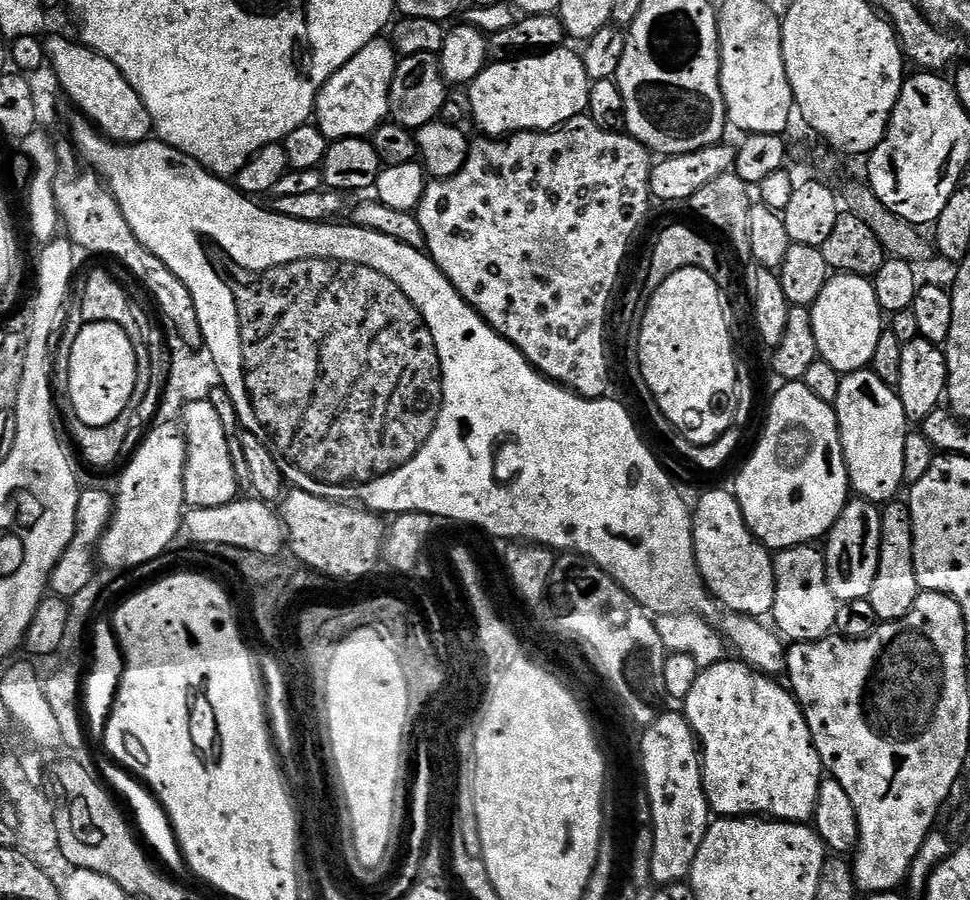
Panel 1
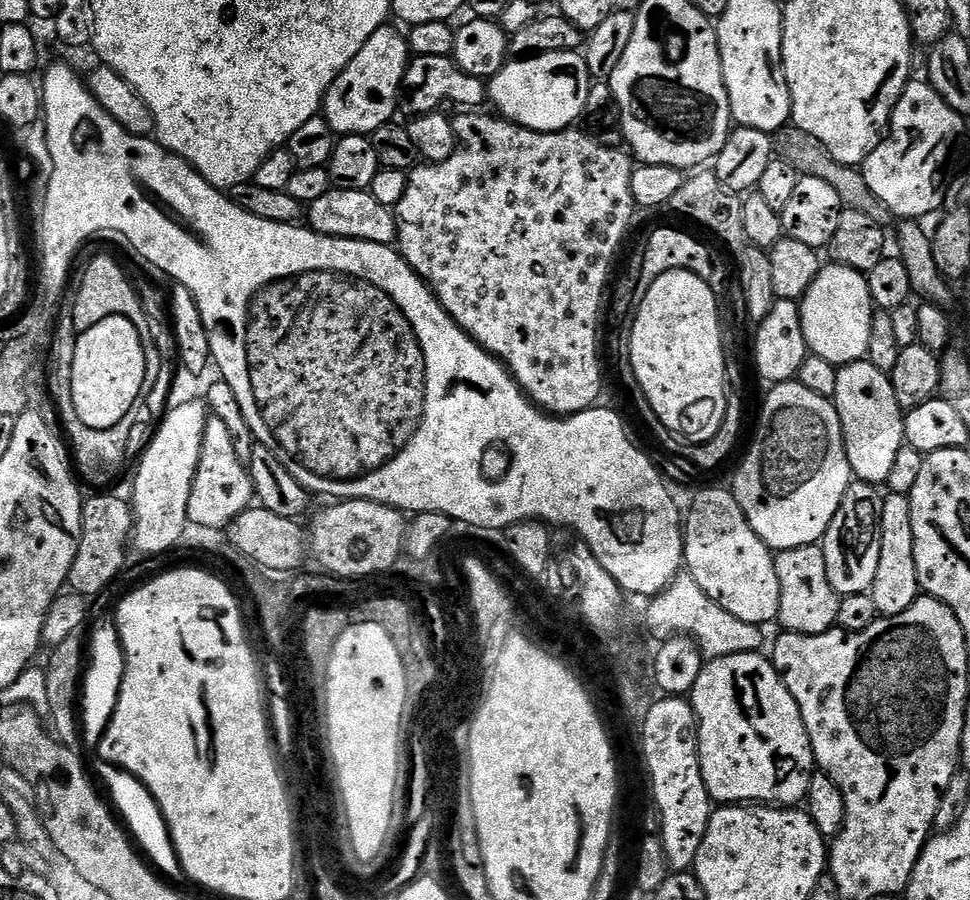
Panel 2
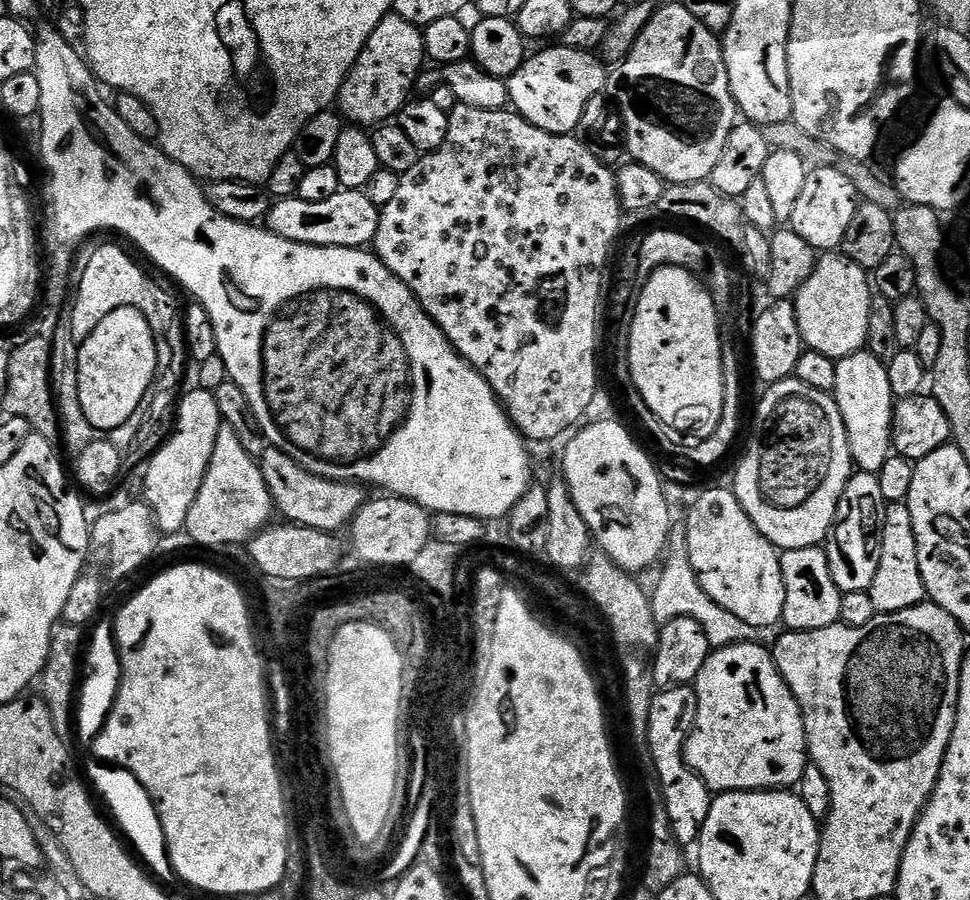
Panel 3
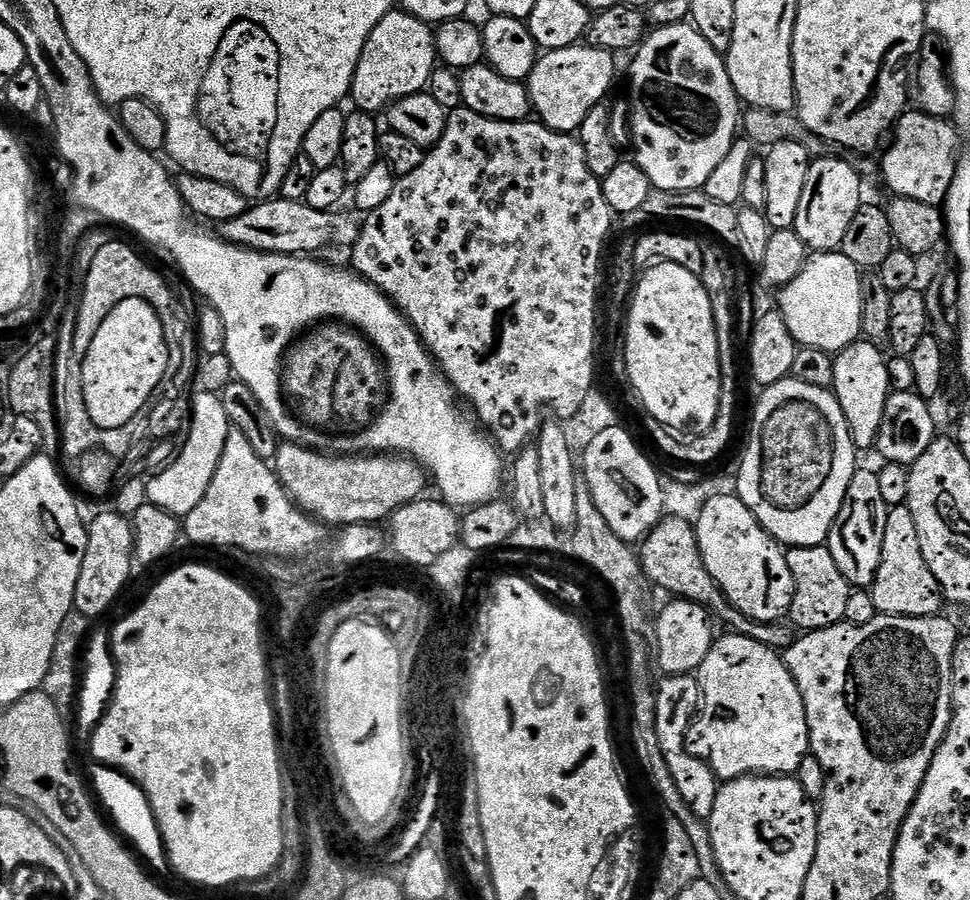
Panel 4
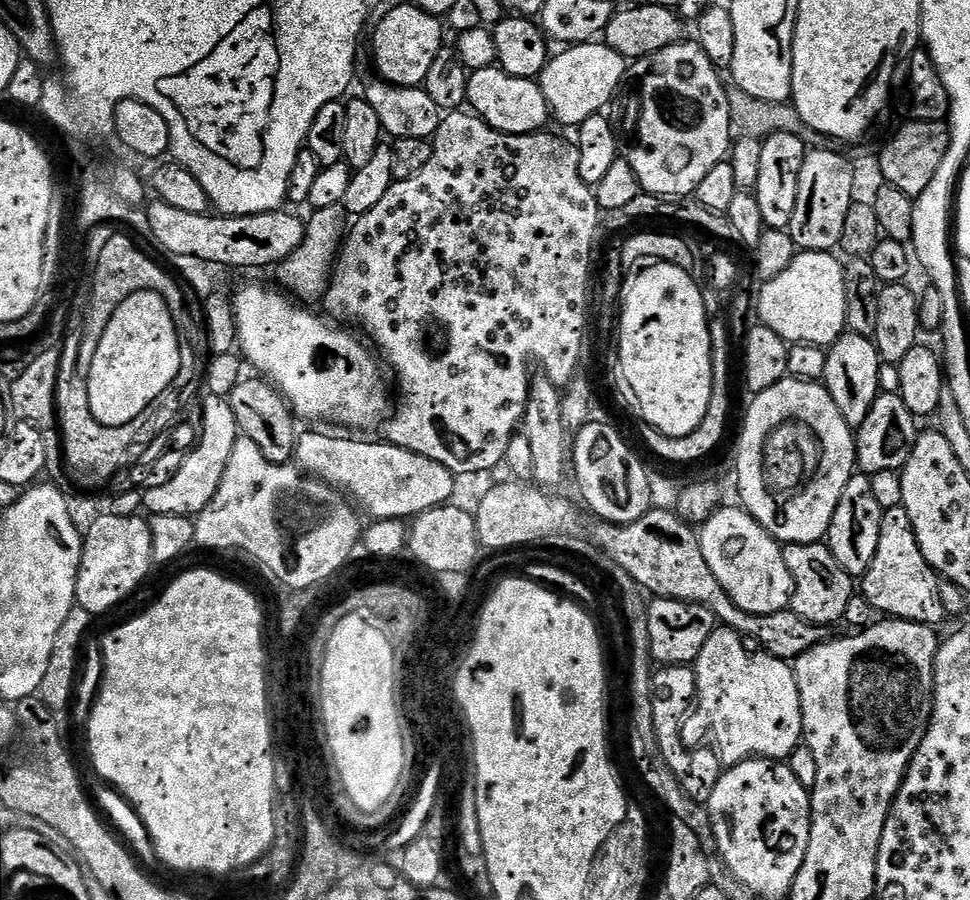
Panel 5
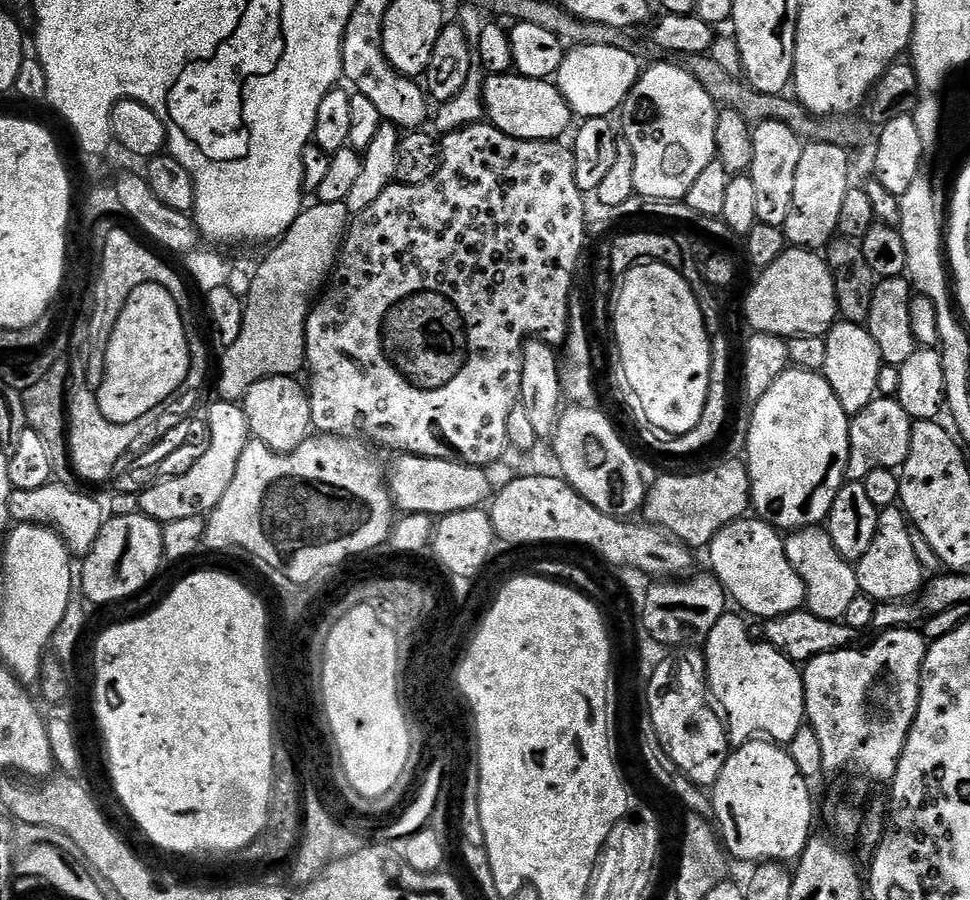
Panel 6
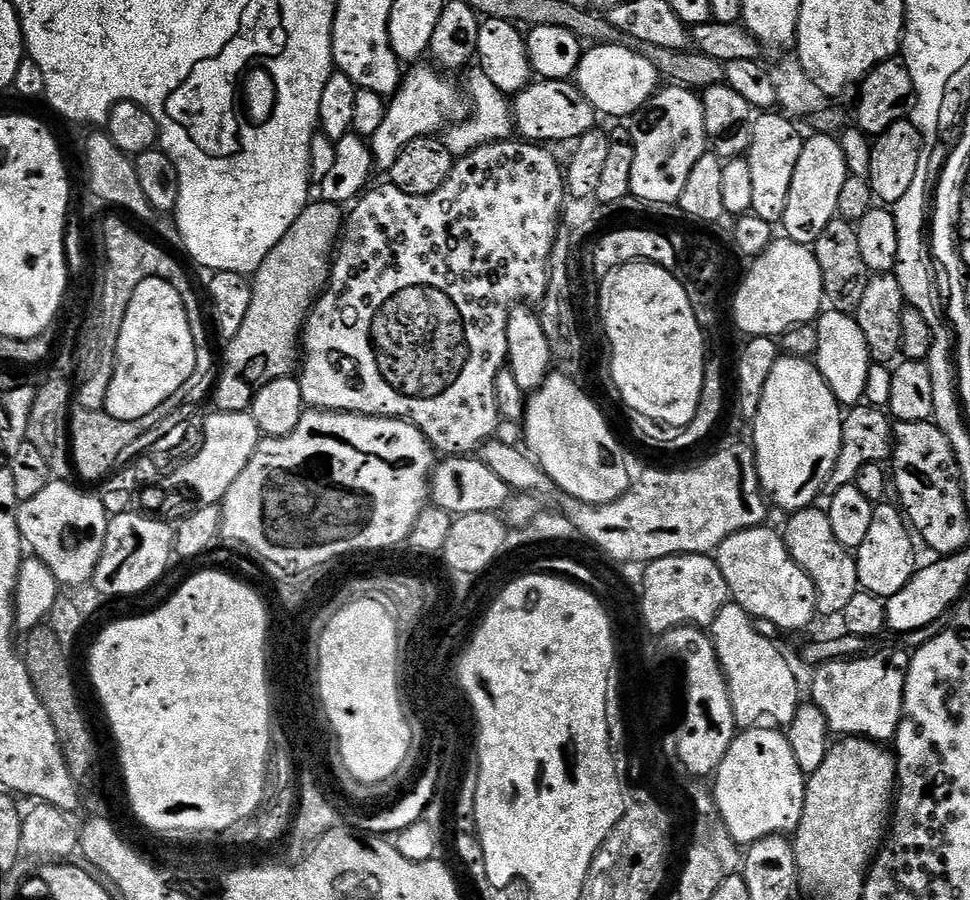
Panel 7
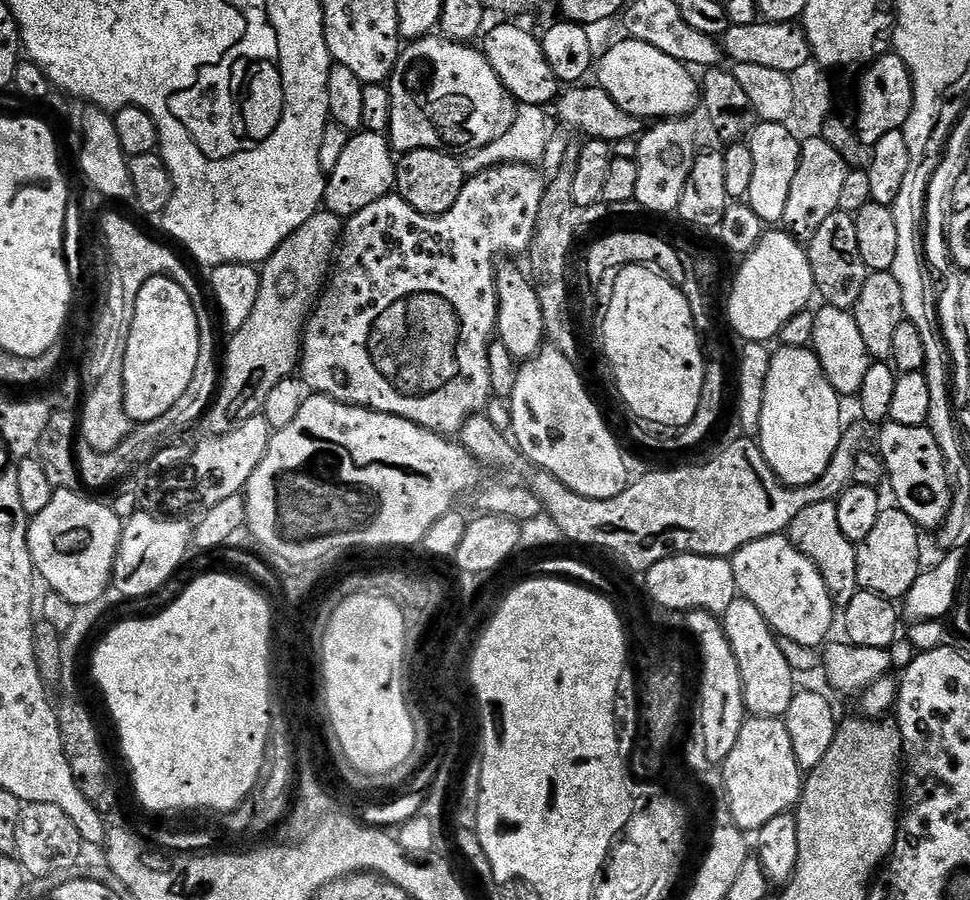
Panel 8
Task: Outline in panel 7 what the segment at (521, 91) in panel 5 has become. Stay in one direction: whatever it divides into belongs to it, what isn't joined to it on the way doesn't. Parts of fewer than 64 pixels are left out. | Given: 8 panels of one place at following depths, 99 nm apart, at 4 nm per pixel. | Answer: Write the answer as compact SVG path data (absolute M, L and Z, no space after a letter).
M540 80L514 96L515 131L525 141L541 146L553 146L563 140L575 142L597 127L596 119L596 108L572 80Z

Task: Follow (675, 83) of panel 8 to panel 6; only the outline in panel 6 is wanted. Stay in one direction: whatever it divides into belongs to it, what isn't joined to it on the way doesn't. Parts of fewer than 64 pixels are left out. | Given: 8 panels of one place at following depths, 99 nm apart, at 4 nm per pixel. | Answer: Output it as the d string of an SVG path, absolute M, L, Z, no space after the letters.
M577 44L569 47L564 53L562 66L556 71L554 83L566 98L569 108L580 118L608 118L612 111L619 109L630 94L630 90L640 79L641 61L632 52L618 50L614 46L582 46Z

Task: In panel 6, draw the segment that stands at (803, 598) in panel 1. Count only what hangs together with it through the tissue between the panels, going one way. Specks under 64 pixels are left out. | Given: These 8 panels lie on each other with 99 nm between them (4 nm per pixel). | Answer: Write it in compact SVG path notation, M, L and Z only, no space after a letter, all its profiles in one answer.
M827 527L797 528L784 536L786 558L790 558L790 566L802 578L807 611L818 614L818 618L843 621L850 602L861 595L856 577L856 569L849 561L838 554L834 542L830 538Z

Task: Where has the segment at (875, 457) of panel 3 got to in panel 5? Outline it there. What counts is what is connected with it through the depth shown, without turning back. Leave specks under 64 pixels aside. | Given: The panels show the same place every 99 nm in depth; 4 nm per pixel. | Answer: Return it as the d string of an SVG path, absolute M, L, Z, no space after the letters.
M845 331L827 349L826 374L822 381L829 394L834 398L842 418L849 428L855 430L870 414L870 406L880 395L880 351L875 343L867 336L860 336L856 332Z

